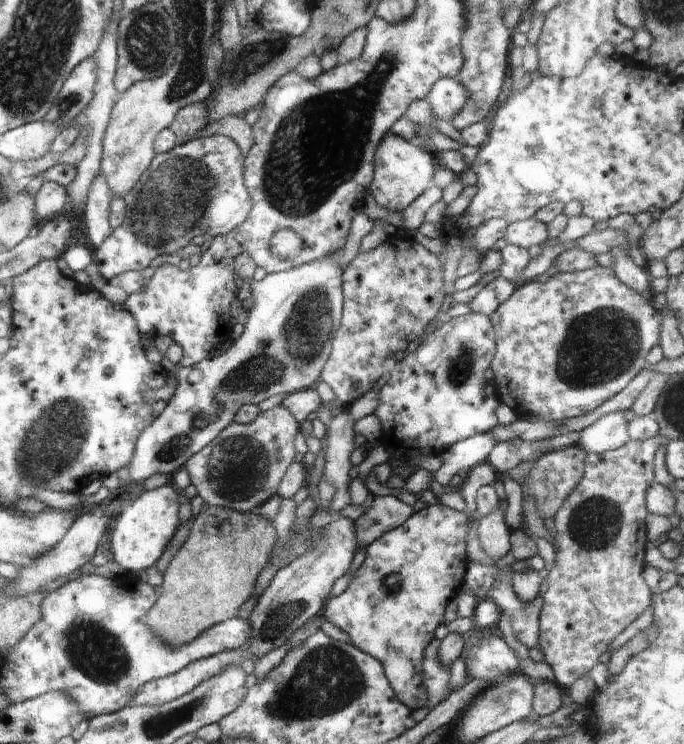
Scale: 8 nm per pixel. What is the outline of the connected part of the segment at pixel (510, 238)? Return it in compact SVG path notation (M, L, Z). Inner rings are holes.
M534 217L507 225L503 236L507 244L530 248L547 240L547 225L534 220Z

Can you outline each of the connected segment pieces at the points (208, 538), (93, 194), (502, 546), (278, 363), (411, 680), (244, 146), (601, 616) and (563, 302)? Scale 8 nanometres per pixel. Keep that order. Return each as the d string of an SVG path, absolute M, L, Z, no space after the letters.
M215 506L203 508L197 516L191 518L186 542L162 575L162 588L157 596L158 600L146 616L148 628L166 644L178 646L196 640L202 632L222 621L237 617L240 606L253 596L256 579L270 562L268 556L276 543L276 529L272 522L264 520L258 514L241 513Z
M98 170L96 178L90 184L82 216L85 225L83 238L88 245L100 246L113 232L108 222L108 208L112 198L113 194L106 176L102 170Z
M502 499L498 500L498 508L492 510L490 514L483 516L478 524L478 540L480 541L480 546L482 550L492 558L492 560L497 561L499 558L502 558L505 554L510 552L510 528L504 523L504 514L506 509L506 500L505 503L502 503Z
M337 255L314 262L299 259L290 270L266 273L252 288L254 306L247 310L248 320L244 324L242 336L232 340L232 346L218 357L212 355L189 367L178 364L174 394L160 412L160 416L150 426L146 426L136 440L132 460L127 467L129 479L126 489L143 484L156 473L167 477L175 474L190 457L212 442L234 420L238 409L245 404L258 405L262 400L276 394L288 396L299 390L315 388L332 350L330 336L334 336L334 332L340 328L343 300L340 288L343 272L339 272L336 258Z
M441 503L422 505L421 509L412 514L402 525L398 526L398 528L394 528L394 530L384 532L378 540L375 540L365 548L366 554L364 562L362 562L362 565L352 574L352 580L350 580L348 588L338 596L328 598L322 609L323 621L330 621L334 626L338 626L340 630L348 634L352 645L362 650L362 652L373 656L382 664L382 668L384 669L386 678L394 694L398 697L398 700L401 700L402 704L410 708L410 710L418 710L418 708L424 708L424 706L429 704L428 690L424 686L424 661L427 657L428 646L434 638L434 630L444 621L446 605L452 599L452 594L458 592L458 588L460 588L462 582L464 582L464 572L466 572L466 564L468 564L468 559L466 558L466 540L468 536L467 522L468 515L463 511L452 509Z
M226 116L226 118L212 121L199 131L195 138L208 137L212 134L222 134L222 136L231 138L244 155L250 150L253 142L252 127L246 122L244 116Z
M661 435L656 438L648 438L648 440L634 440L630 439L627 446L622 446L616 450L606 451L602 454L586 454L585 467L582 475L582 480L578 482L578 486L570 493L570 496L564 500L562 508L558 510L558 514L554 516L554 530L556 536L550 538L556 550L556 562L552 566L552 570L548 571L548 577L544 580L545 585L540 594L544 598L544 604L539 614L539 640L538 647L544 654L544 661L552 668L555 674L554 682L562 690L568 690L577 678L582 678L588 675L588 672L598 664L600 656L606 652L613 642L613 640L626 628L641 616L648 606L651 604L652 592L642 576L644 570L644 552L646 551L646 543L649 542L647 538L646 516L649 512L646 509L646 493L656 483L654 478L654 457L656 449L662 442L666 440Z
M597 265L588 270L574 272L557 272L544 283L530 281L521 283L516 287L512 296L502 302L490 316L495 332L495 352L491 368L494 371L493 387L499 402L506 403L520 419L531 415L539 416L542 420L550 422L563 421L572 417L579 417L596 410L600 404L622 392L626 385L642 372L648 365L646 356L655 346L660 346L660 330L662 330L662 310L654 308L652 297L646 298L632 288L628 288L621 280L616 278L612 268Z

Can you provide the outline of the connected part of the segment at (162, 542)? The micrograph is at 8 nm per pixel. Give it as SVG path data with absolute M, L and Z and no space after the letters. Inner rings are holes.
M164 485L144 492L112 521L106 540L110 544L113 560L126 572L138 572L155 566L178 530L179 510L180 496L173 487Z

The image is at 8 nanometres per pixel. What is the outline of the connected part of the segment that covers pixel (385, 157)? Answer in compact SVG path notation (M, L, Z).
M388 133L376 148L374 174L368 193L387 210L402 212L422 192L426 192L427 188L433 186L433 176L436 169L436 159L432 150L410 144L404 138Z

